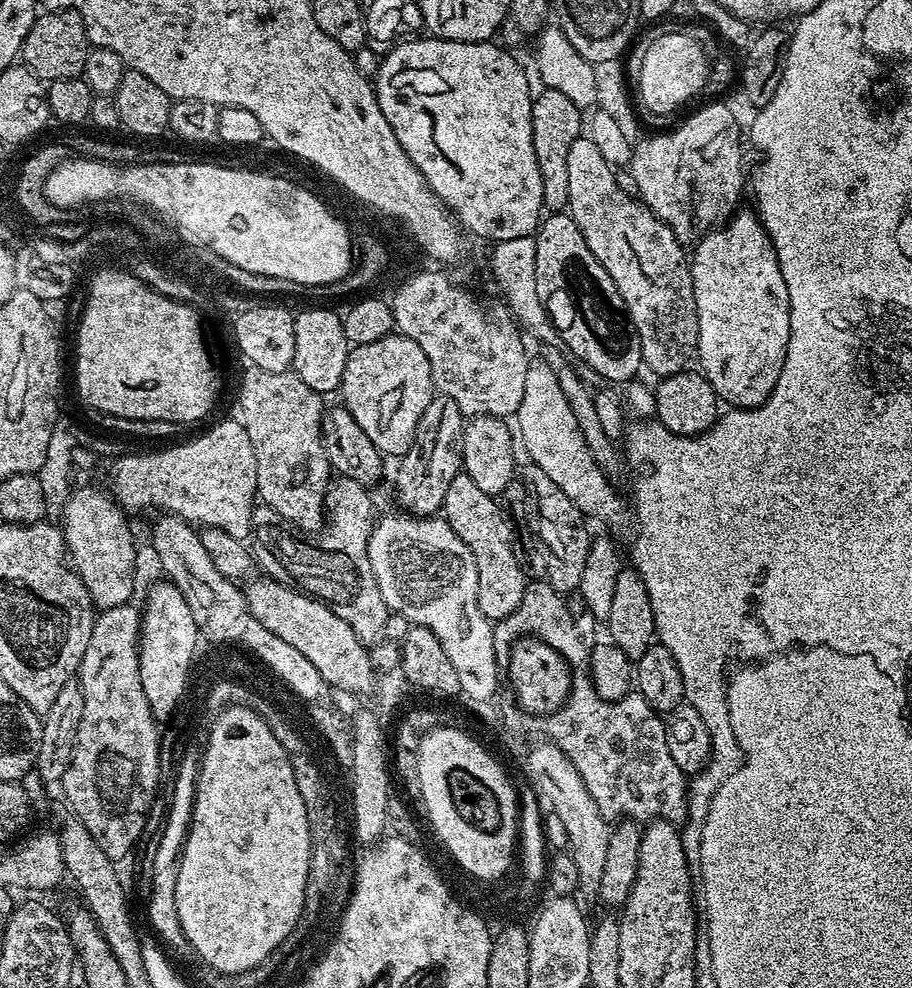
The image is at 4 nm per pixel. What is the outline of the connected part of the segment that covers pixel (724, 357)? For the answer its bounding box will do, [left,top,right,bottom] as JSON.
[690,211,790,408]

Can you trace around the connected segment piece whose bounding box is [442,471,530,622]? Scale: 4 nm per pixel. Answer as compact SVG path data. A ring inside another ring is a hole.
M460 471L446 490L442 519L454 534L458 534L458 538L462 538L462 542L466 542L470 554L474 554L474 566L478 566L478 607L482 614L493 622L514 614L529 589L530 581L516 557L517 541L512 540L513 521L501 501L486 494L474 483L474 478Z

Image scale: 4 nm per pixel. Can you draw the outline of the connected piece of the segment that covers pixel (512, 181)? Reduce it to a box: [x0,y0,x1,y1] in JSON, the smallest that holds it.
[374,38,545,242]

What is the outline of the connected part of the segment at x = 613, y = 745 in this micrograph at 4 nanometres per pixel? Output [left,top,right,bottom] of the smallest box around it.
[578,694,690,822]

